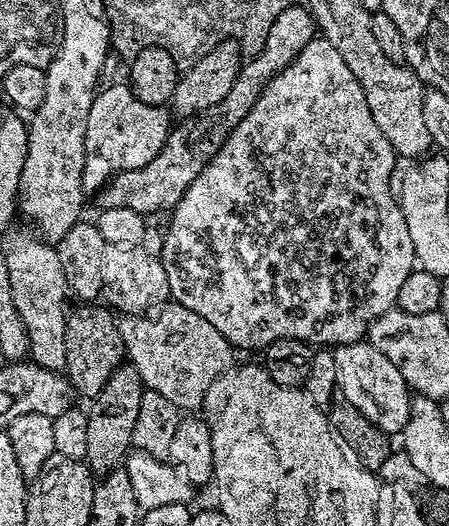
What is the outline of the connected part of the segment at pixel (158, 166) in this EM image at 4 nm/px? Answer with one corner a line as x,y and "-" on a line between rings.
244,63
239,70
237,82
233,82
233,90
225,94
225,98
211,109
194,118
186,119
179,129
172,131
167,137
167,143
145,166
133,172
118,172
111,177
109,183
98,193
98,207
129,208
137,210
144,218
150,217
150,212
159,212
162,208
173,210
181,202
185,190
201,174
201,170
219,153
221,146
227,141
227,135
237,127
241,118
253,110
261,91
259,68
255,64

